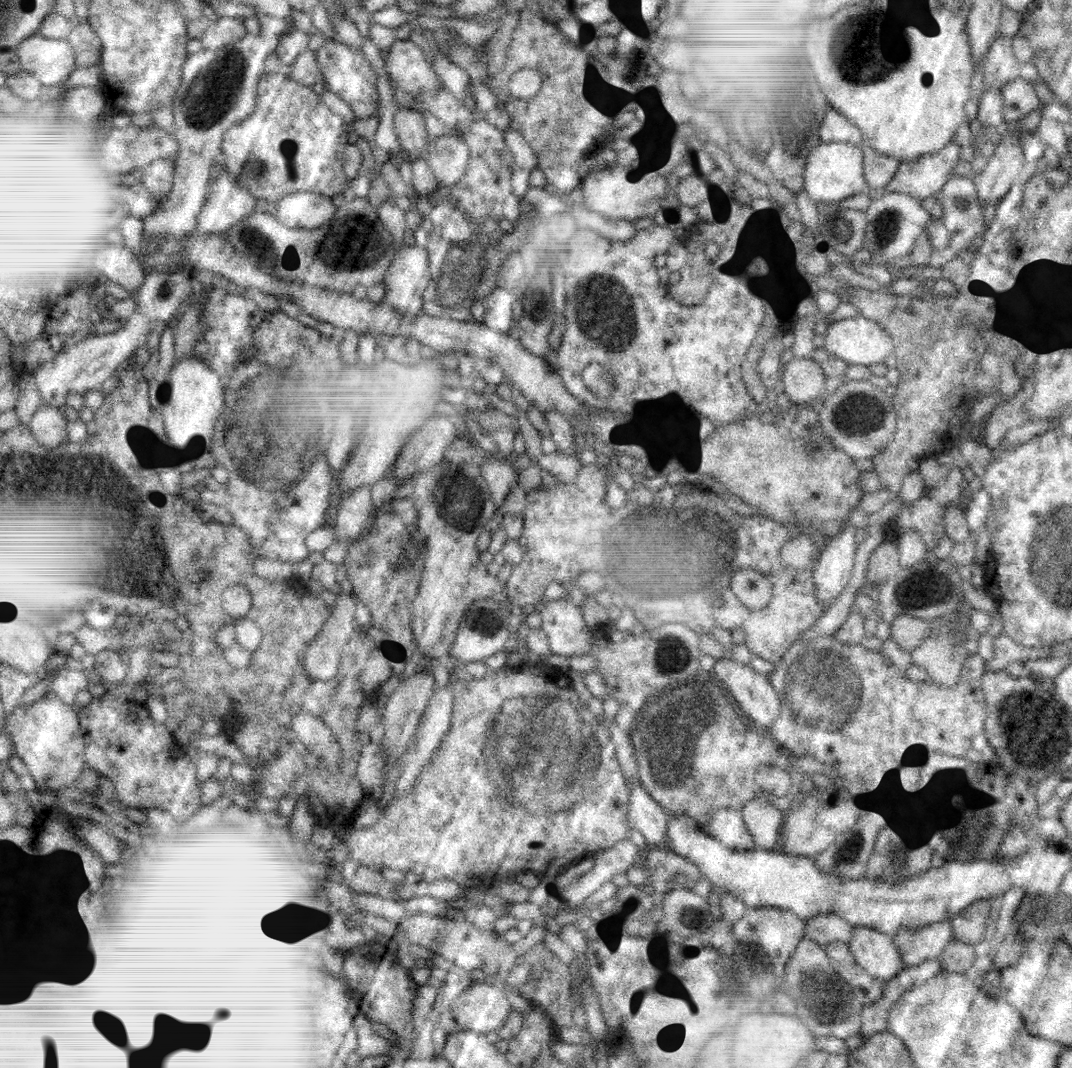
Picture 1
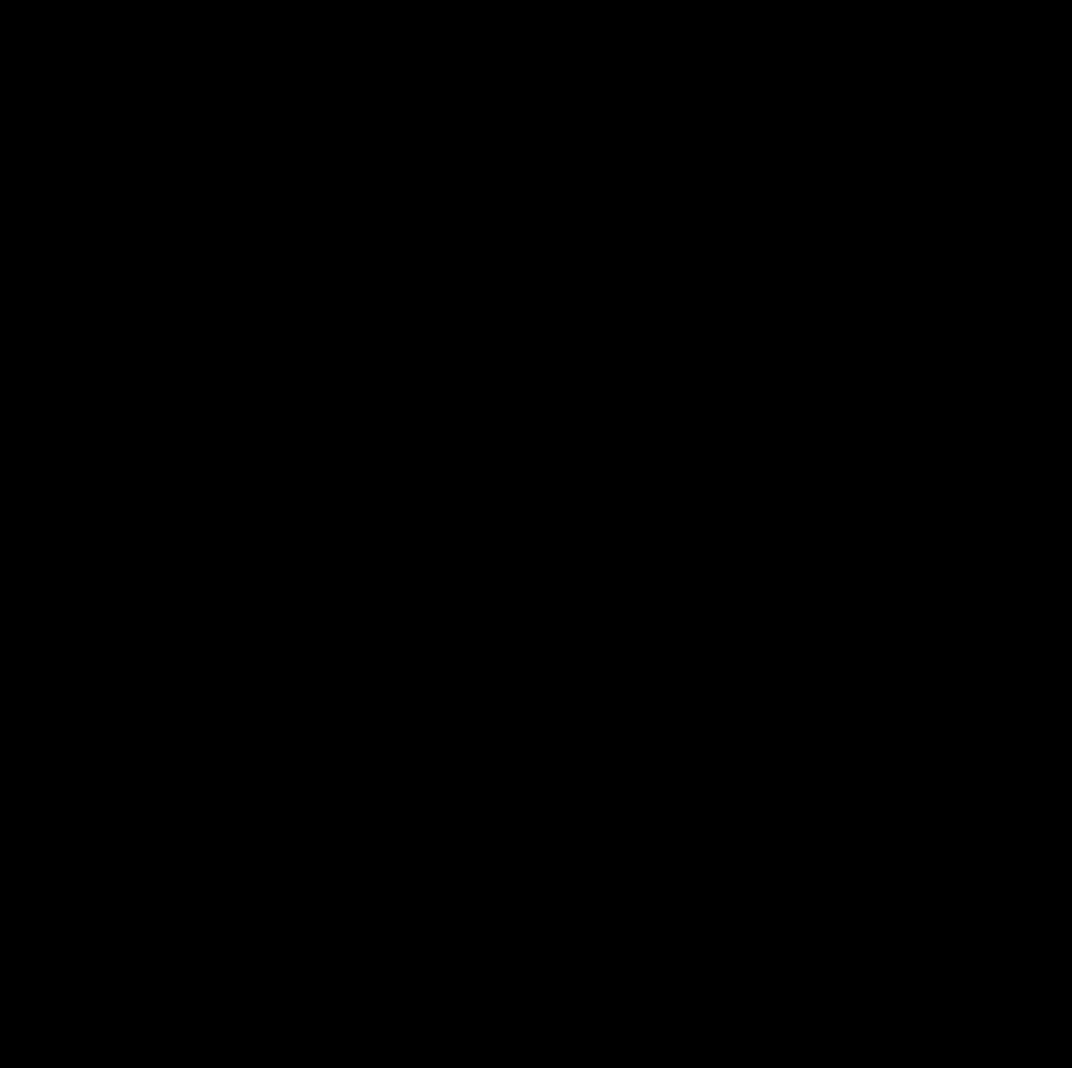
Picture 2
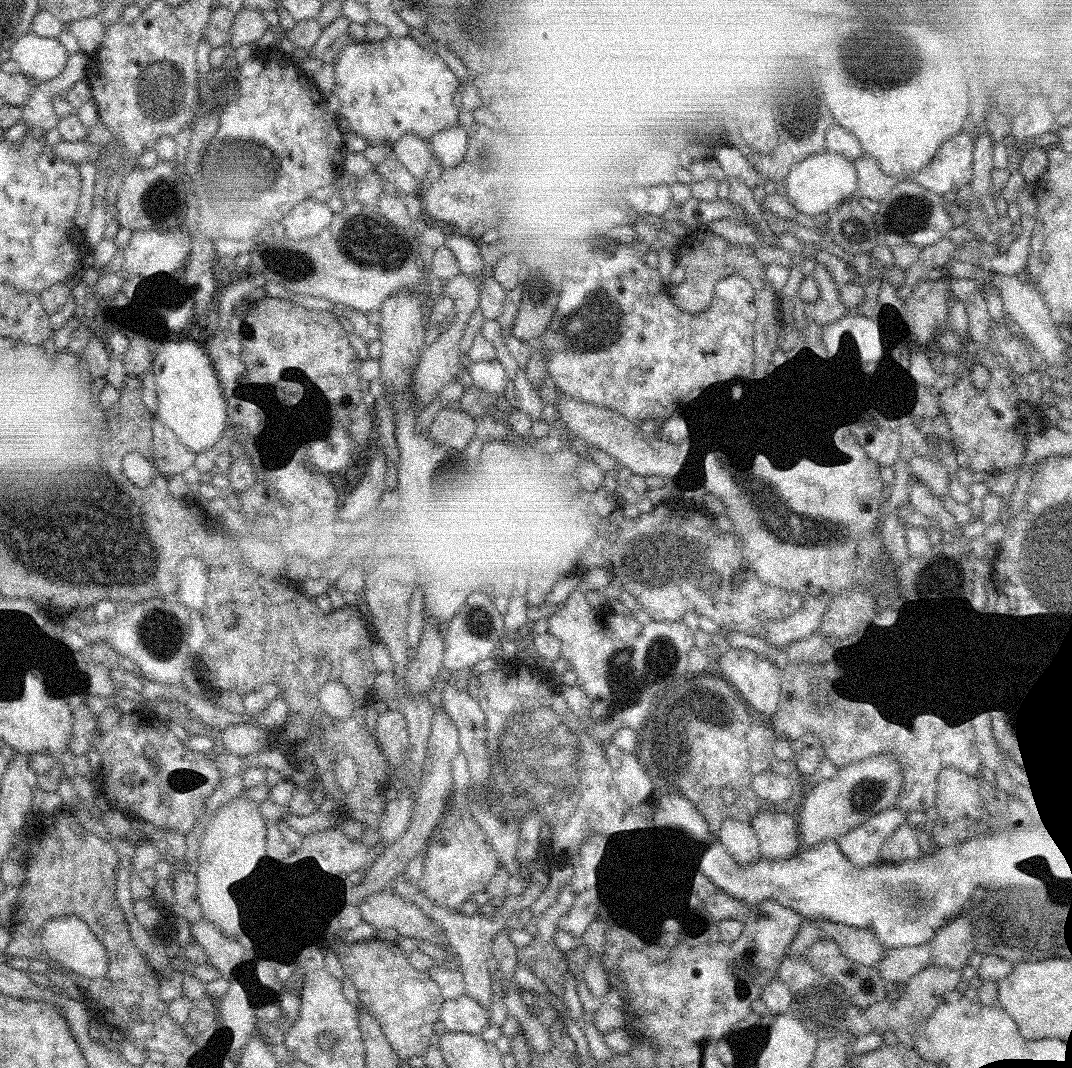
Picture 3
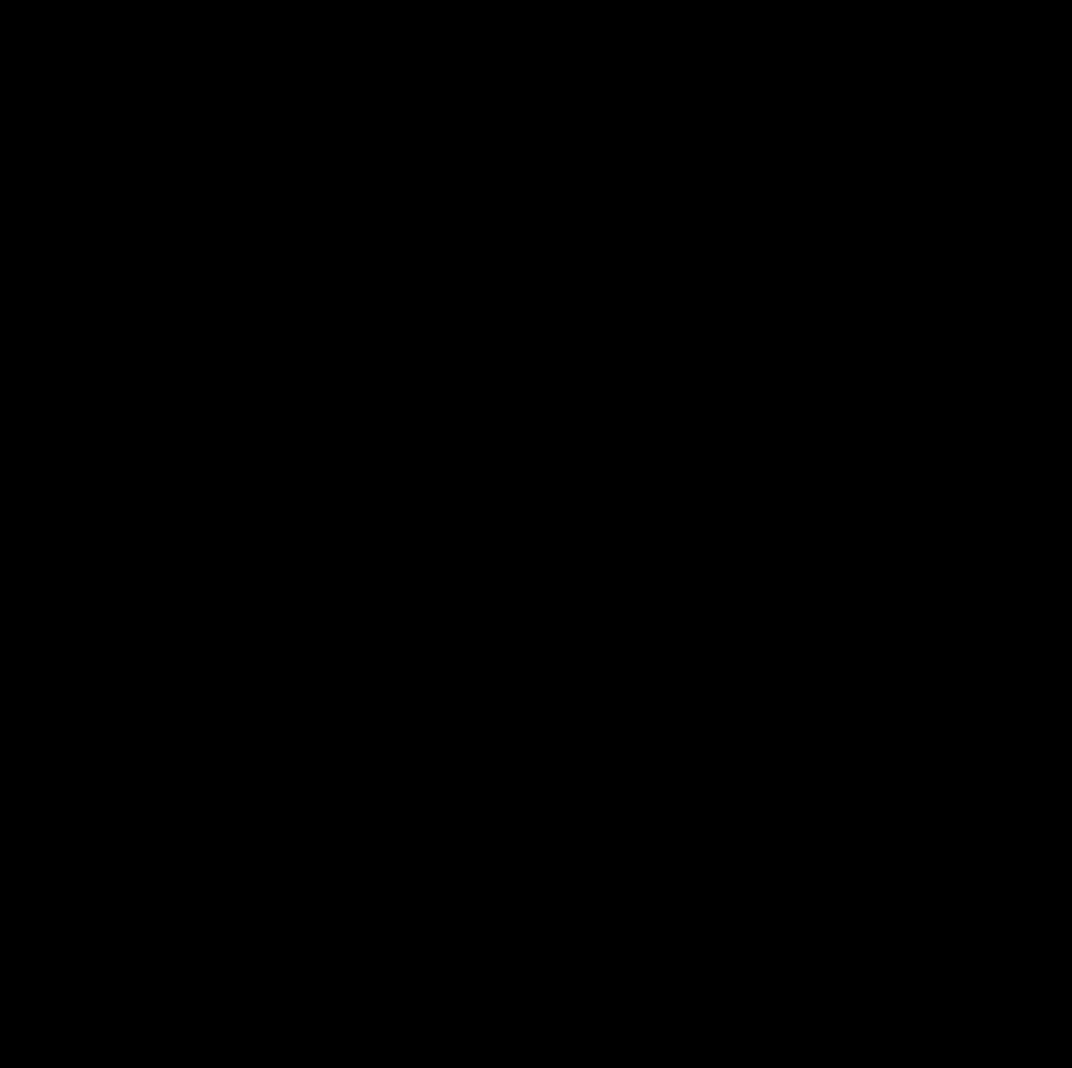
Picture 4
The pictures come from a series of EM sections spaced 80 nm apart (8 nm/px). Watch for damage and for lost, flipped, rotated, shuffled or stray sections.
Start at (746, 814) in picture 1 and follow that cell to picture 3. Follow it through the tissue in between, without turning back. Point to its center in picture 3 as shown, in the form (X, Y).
(779, 834)

